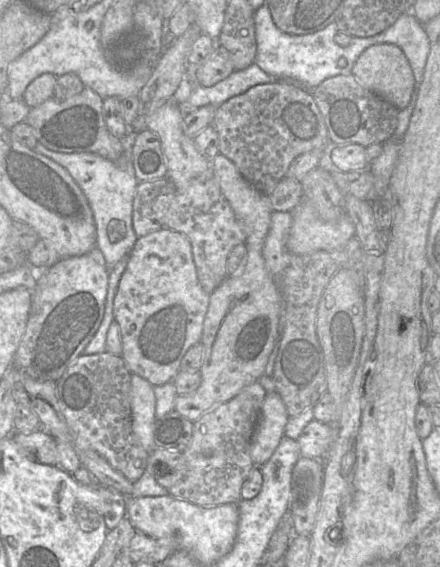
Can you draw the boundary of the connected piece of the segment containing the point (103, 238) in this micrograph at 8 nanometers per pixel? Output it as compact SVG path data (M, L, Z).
M39 142L33 151L42 154L65 168L84 193L93 212L96 227L96 246L111 270L133 248L138 237L132 226L133 201L139 181L135 176L131 151L123 150L117 161L90 152L62 153L50 150Z

